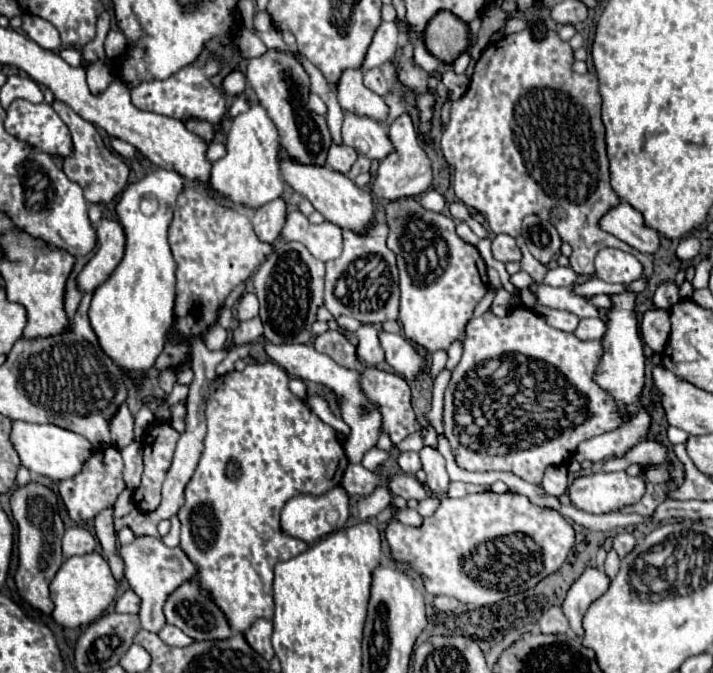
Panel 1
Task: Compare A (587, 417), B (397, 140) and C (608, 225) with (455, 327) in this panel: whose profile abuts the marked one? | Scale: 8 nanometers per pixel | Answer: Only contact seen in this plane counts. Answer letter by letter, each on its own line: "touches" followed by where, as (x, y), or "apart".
A: touches (465, 329)
B: touches (400, 197)
C: apart

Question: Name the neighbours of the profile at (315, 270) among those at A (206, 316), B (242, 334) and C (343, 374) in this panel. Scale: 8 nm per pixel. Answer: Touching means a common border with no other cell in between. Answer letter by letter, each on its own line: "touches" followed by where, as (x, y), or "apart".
A: touches (261, 263)
B: touches (262, 325)
C: touches (286, 343)

